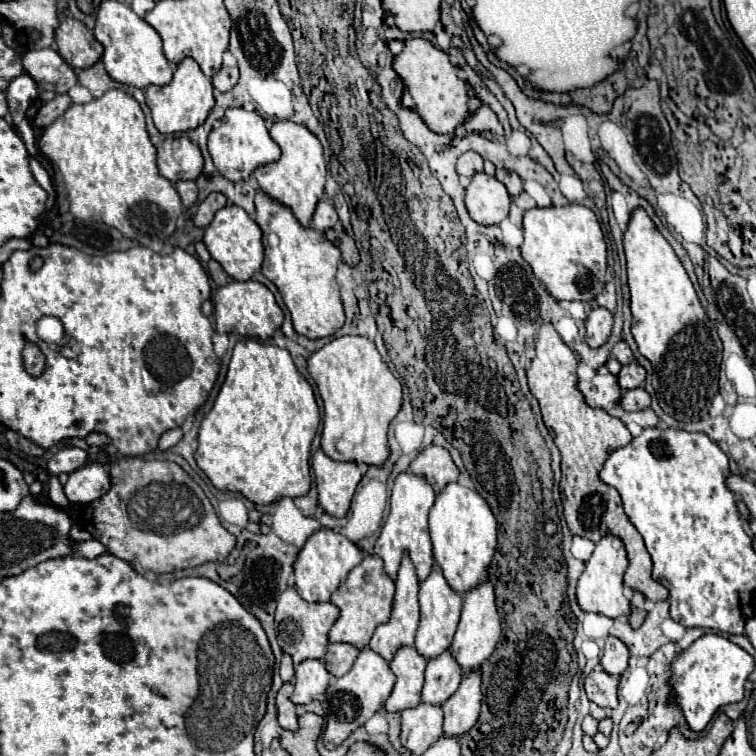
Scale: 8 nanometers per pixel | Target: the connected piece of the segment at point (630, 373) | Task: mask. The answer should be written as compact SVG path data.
M629 363L629 365L623 365L619 375L619 385L621 389L635 389L635 387L641 387L641 383L645 381L645 369L639 365L639 363Z

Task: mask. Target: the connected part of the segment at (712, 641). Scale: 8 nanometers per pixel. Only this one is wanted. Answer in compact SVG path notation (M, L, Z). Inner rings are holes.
M711 633L699 637L689 645L689 649L681 651L673 659L669 671L671 697L675 697L675 703L681 709L689 729L699 733L707 727L721 705L737 703L743 699L743 683L753 671L753 657L729 639Z

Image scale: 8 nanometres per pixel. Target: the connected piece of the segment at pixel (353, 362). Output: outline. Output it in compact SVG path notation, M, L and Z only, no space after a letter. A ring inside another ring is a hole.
M359 335L339 337L313 353L307 369L315 379L325 409L321 435L323 453L333 457L333 461L353 461L357 465L365 463L383 467L389 457L389 423L399 413L403 397L401 383L381 359L375 343Z

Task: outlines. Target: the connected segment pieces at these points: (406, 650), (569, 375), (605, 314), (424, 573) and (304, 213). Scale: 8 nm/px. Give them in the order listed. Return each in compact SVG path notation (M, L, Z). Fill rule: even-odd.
M403 647L397 651L395 659L389 663L397 681L389 699L383 705L385 711L401 713L405 709L413 709L413 705L419 705L425 665L427 661L417 655L415 647Z
M551 323L539 329L537 353L527 369L527 383L533 397L539 401L541 415L545 427L553 433L553 441L561 451L561 473L563 473L563 489L561 489L561 503L567 527L573 535L585 537L597 543L605 535L615 535L623 541L629 557L629 569L625 575L625 587L639 591L645 599L651 601L665 601L669 591L651 579L651 557L645 549L643 537L637 529L629 523L627 515L621 507L619 493L605 485L599 479L599 471L617 447L627 445L633 437L621 419L611 417L603 409L593 409L583 401L583 395L577 391L577 355L561 341L559 333L553 329Z
M595 307L585 321L585 343L589 347L601 347L611 335L611 325L613 315L603 307Z
M401 473L395 479L393 491L391 491L389 517L375 543L375 555L379 555L383 559L385 573L393 581L397 579L397 571L399 571L403 555L409 555L409 559L413 561L419 583L425 581L425 577L429 577L429 573L433 571L435 561L433 561L433 553L431 553L431 539L429 539L429 527L427 527L429 509L433 507L433 501L435 501L435 491L423 477L413 475L413 473Z
M291 121L273 123L269 133L271 133L271 139L281 147L281 157L275 163L257 167L253 175L263 193L269 193L269 197L277 197L277 201L285 201L285 205L293 209L293 215L297 217L297 221L309 227L317 201L321 201L321 197L325 195L327 169L323 159L323 147L313 133L309 133L305 127L295 125Z

